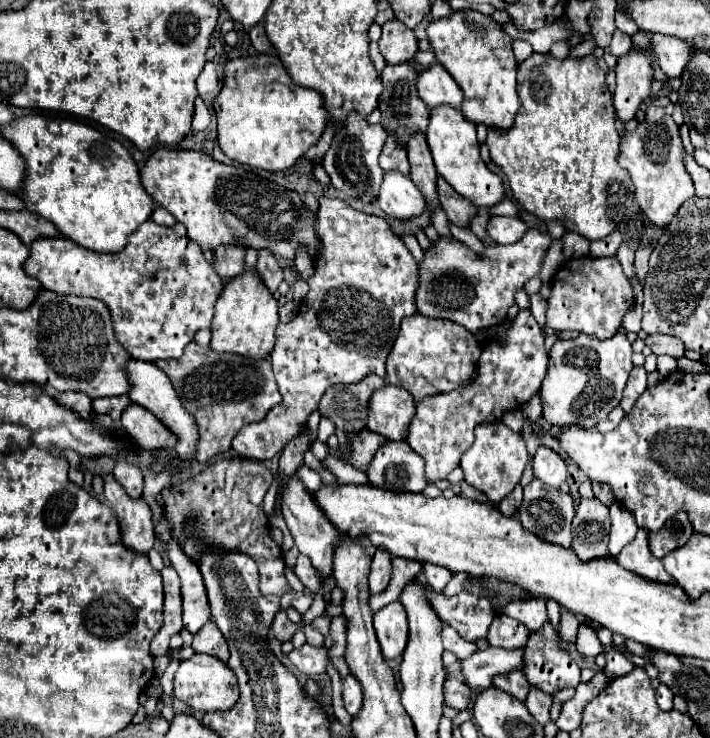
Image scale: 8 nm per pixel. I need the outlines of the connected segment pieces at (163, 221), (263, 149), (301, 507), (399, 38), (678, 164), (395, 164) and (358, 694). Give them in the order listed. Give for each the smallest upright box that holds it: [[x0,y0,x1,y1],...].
[[150,207,176,227],[214,53,328,171],[282,475,342,577],[380,21,418,65],[620,105,694,227],[380,137,410,175],[342,675,362,717]]

